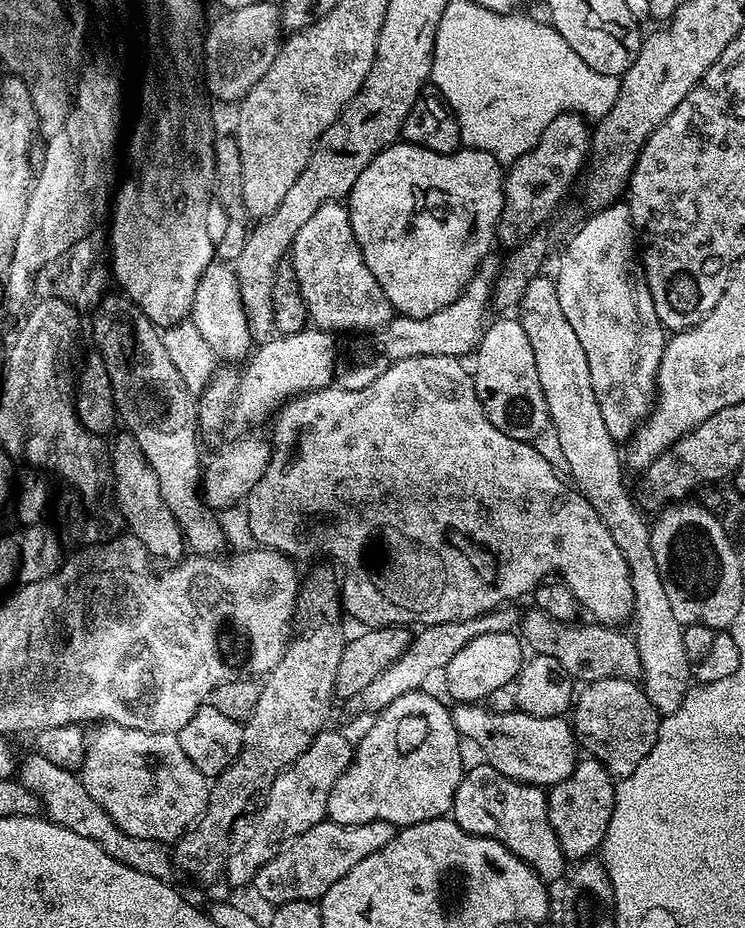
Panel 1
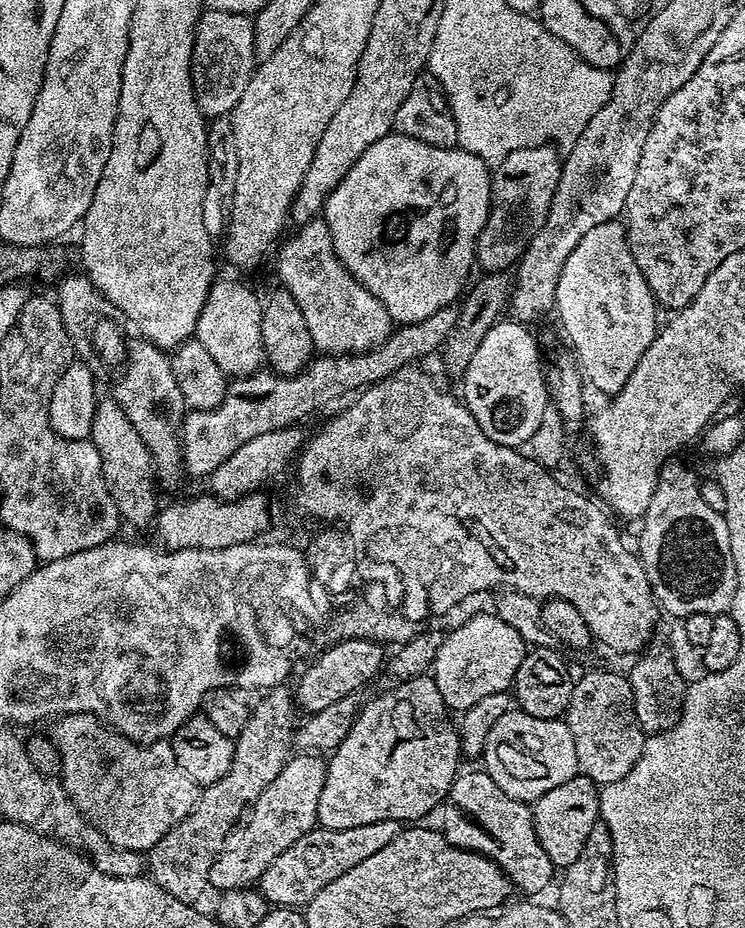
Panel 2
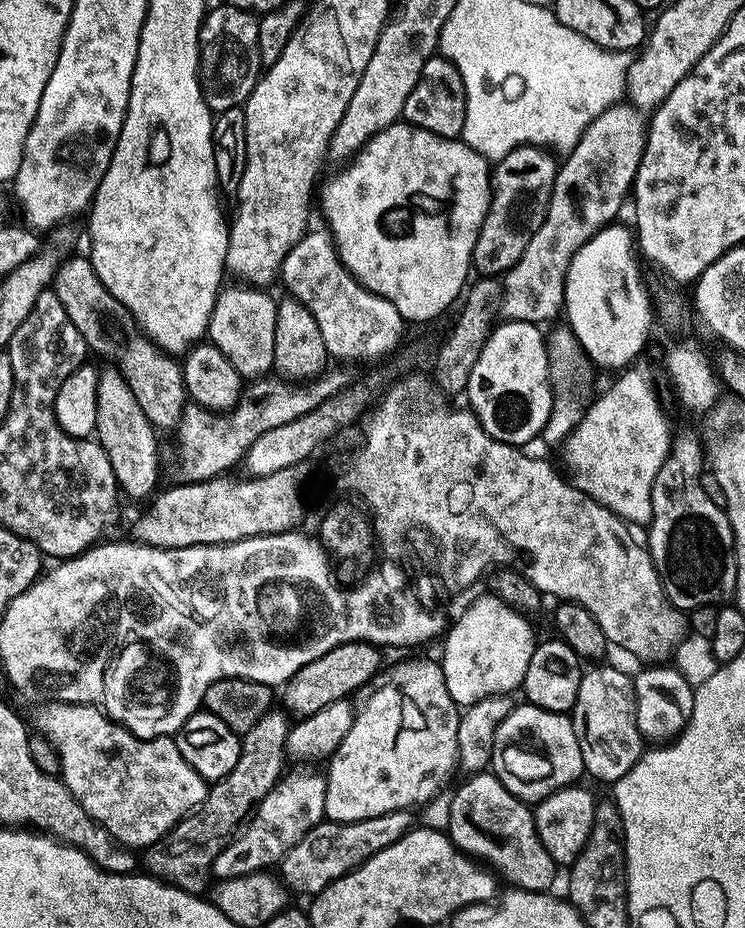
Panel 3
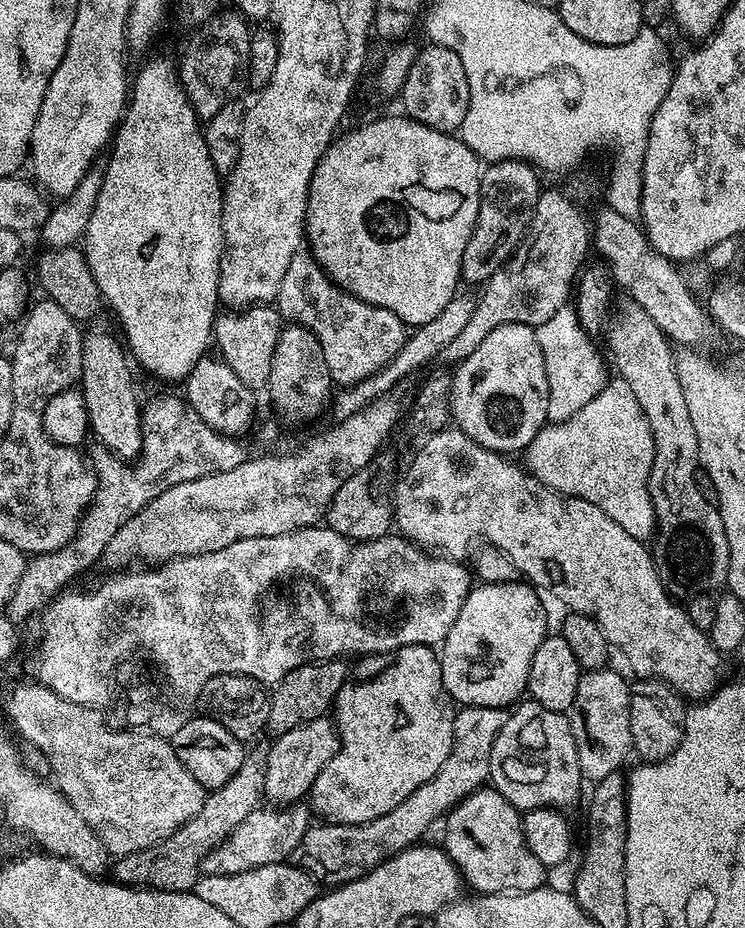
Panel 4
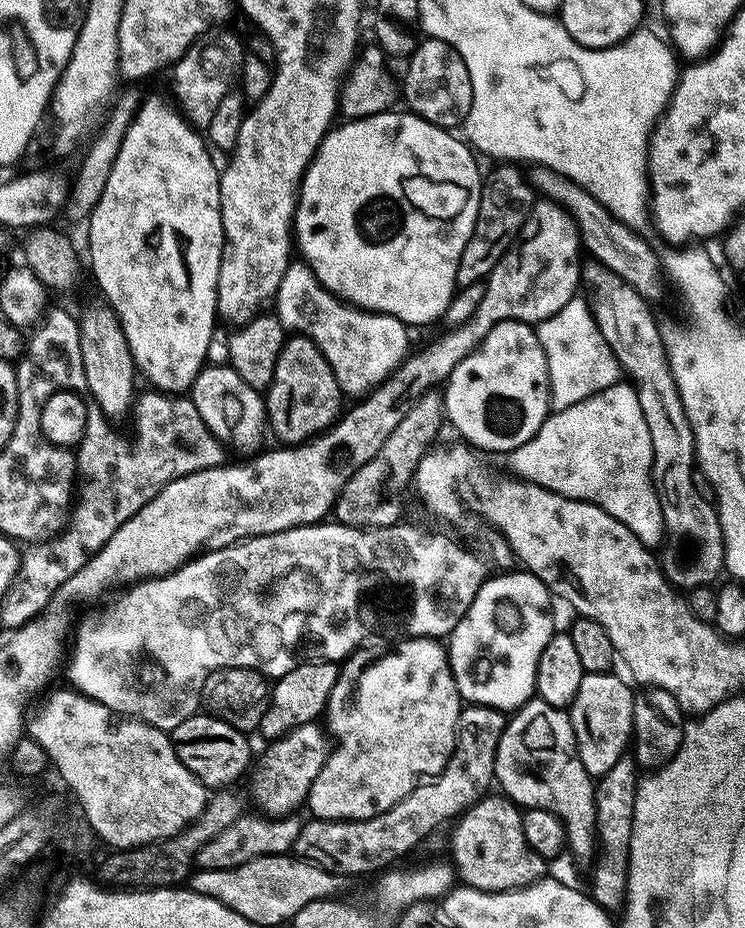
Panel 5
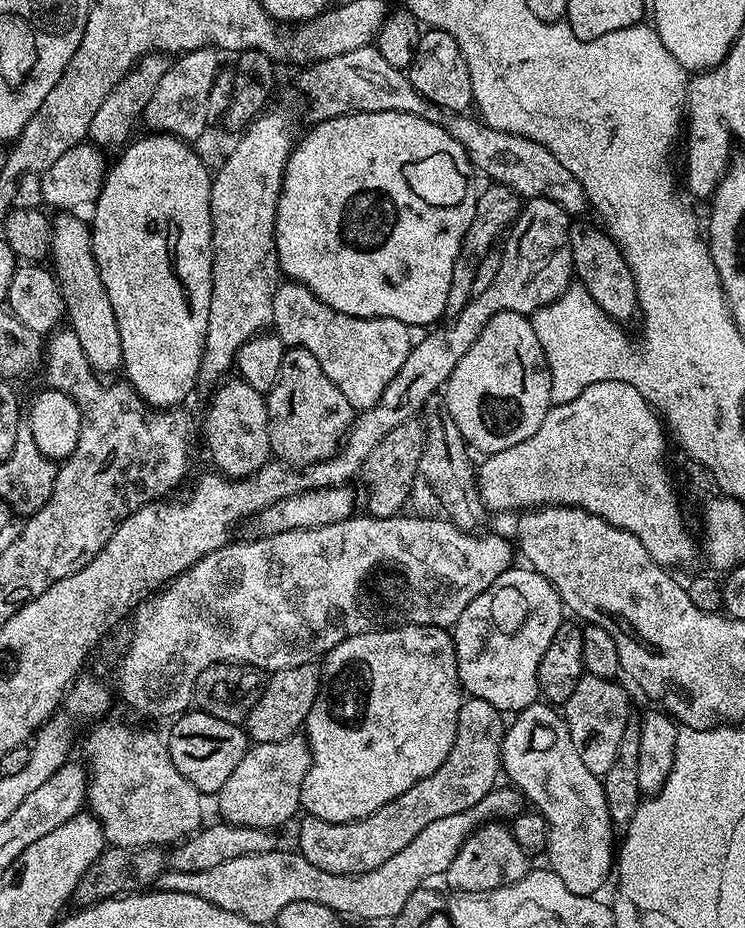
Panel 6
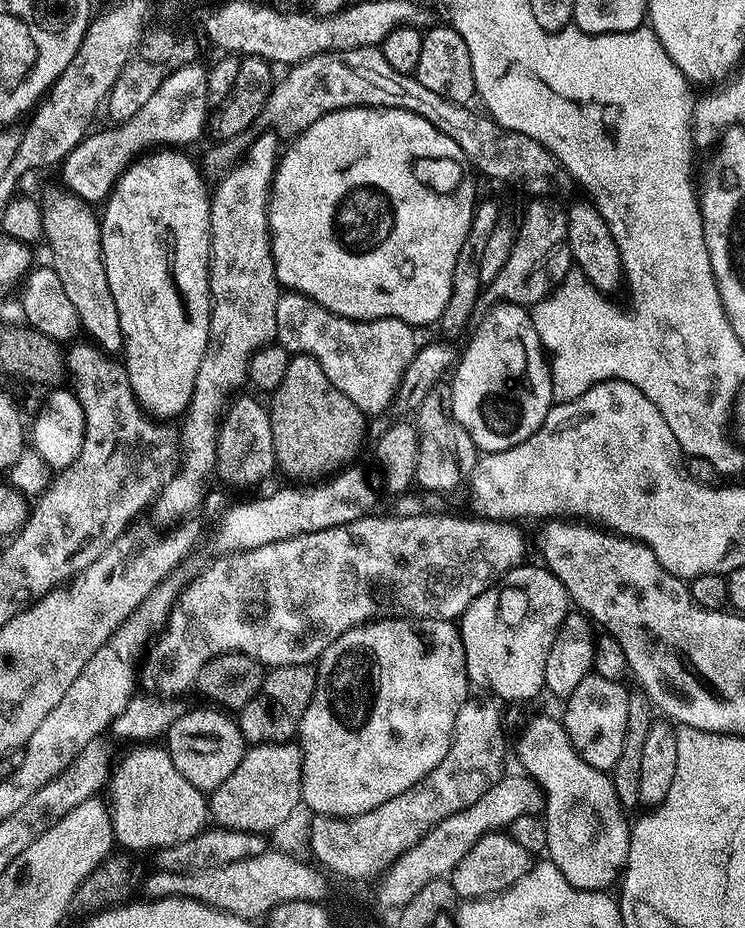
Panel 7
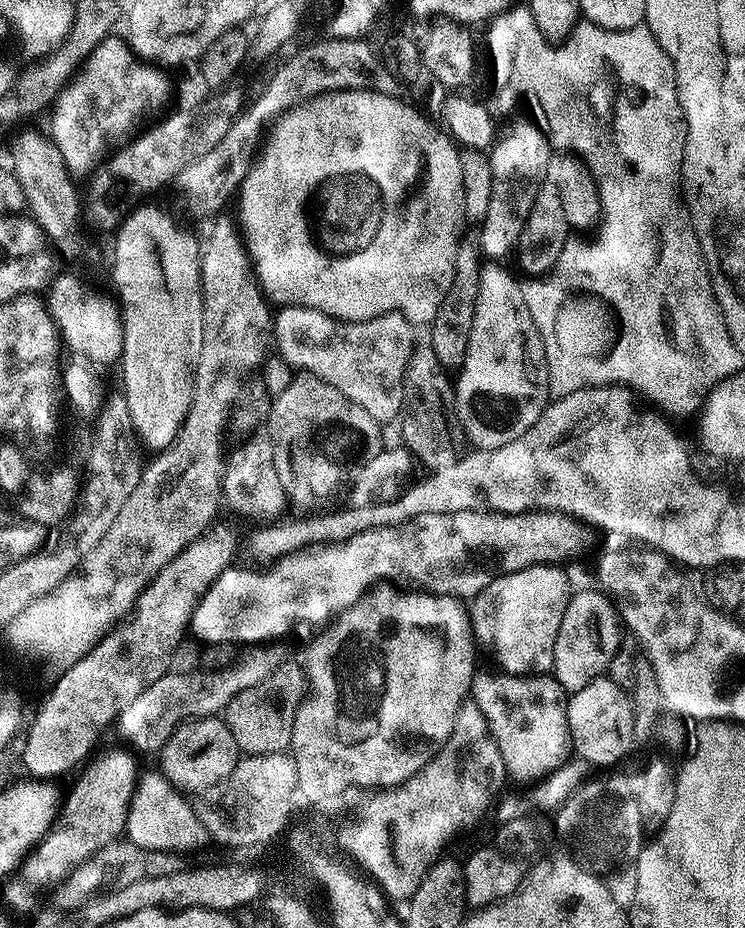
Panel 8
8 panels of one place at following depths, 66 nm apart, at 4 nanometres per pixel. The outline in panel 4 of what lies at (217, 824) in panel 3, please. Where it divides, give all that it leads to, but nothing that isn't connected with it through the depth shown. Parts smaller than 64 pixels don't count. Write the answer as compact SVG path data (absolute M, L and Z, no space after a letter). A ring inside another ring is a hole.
M256 748L247 753L240 769L222 786L211 789L205 795L202 810L187 820L174 834L162 838L154 846L146 846L142 850L134 850L123 856L125 863L138 860L138 872L130 880L121 870L113 867L111 879L123 885L131 884L137 890L155 890L157 892L190 892L195 889L196 880L202 875L202 865L207 861L212 848L216 848L233 832L256 808L261 807L264 796L264 775L268 761L268 748Z

